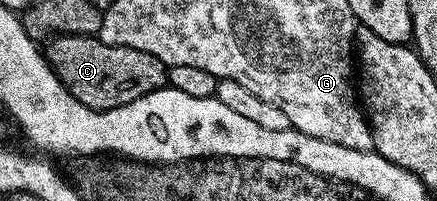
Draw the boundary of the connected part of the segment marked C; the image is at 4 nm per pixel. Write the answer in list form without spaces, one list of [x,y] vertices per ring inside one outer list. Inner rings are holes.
[[[61,34],[46,43],[45,62],[58,76],[62,89],[81,100],[92,112],[106,112],[113,108],[131,106],[133,100],[146,98],[149,92],[168,85],[168,67],[157,56],[137,48],[105,44],[90,34]]]

